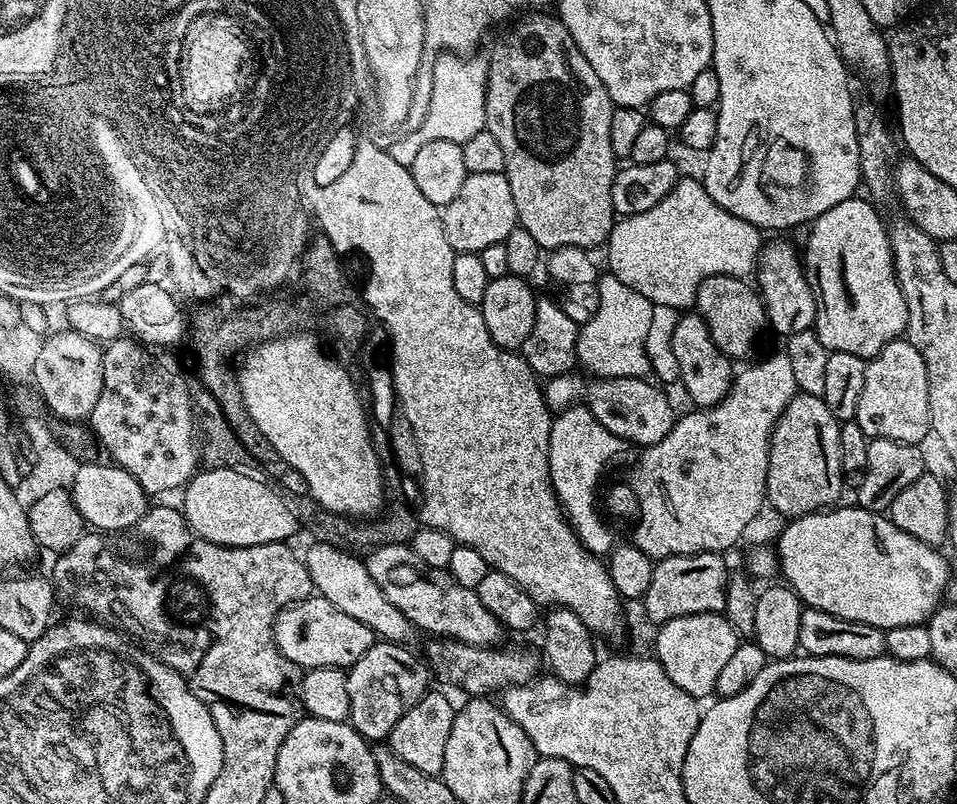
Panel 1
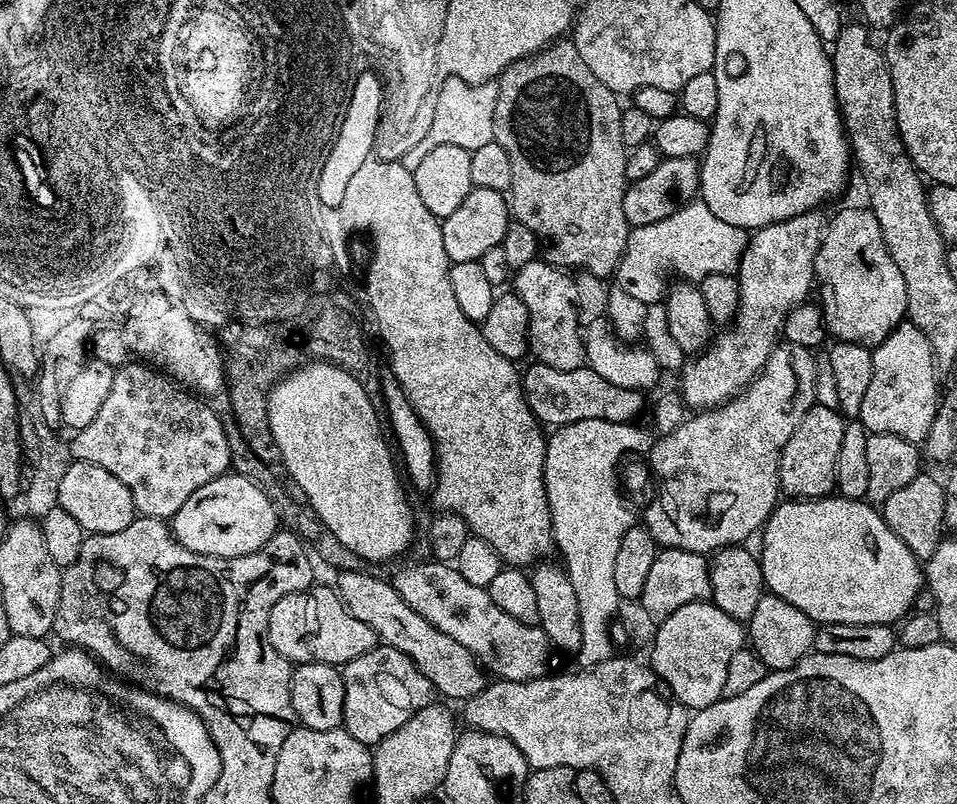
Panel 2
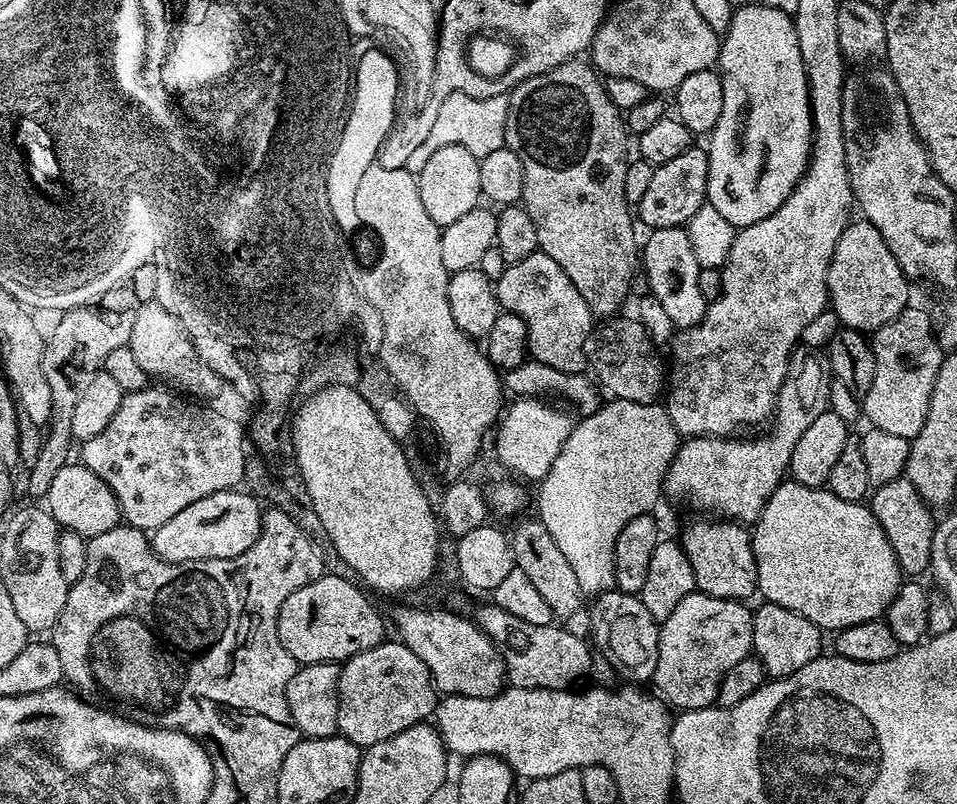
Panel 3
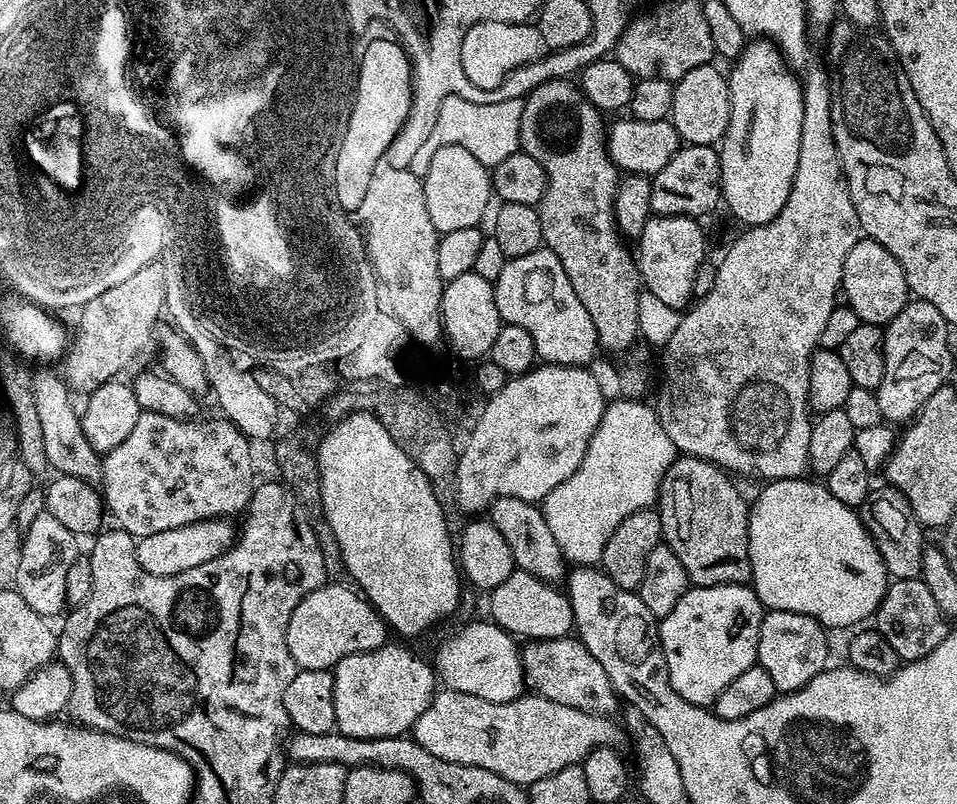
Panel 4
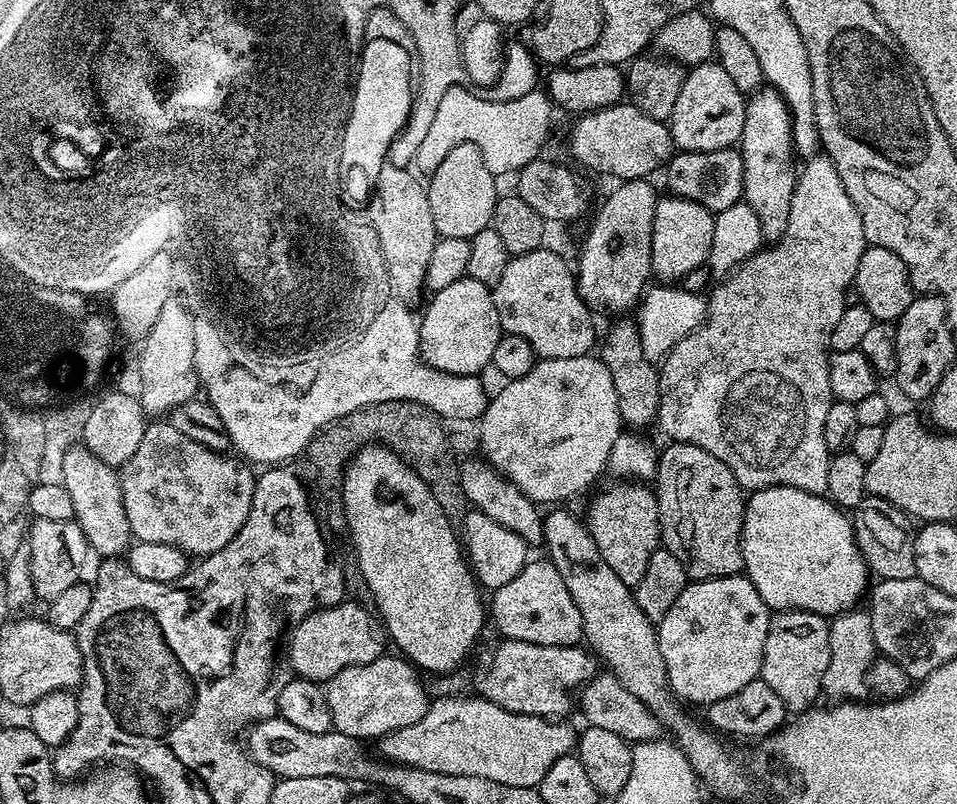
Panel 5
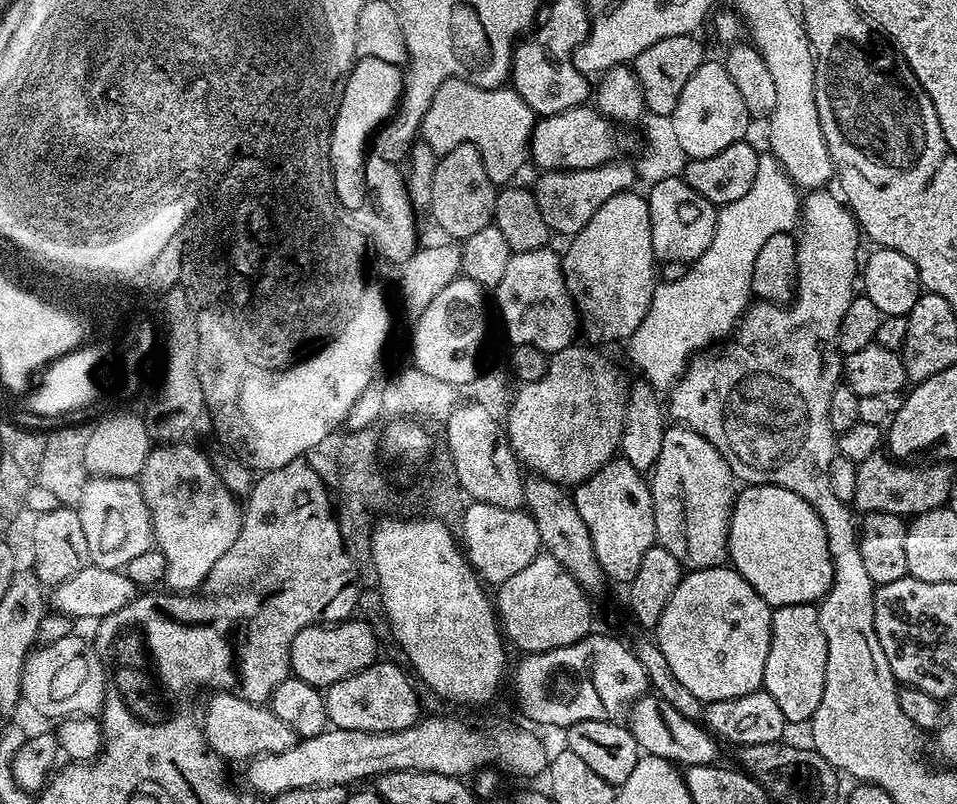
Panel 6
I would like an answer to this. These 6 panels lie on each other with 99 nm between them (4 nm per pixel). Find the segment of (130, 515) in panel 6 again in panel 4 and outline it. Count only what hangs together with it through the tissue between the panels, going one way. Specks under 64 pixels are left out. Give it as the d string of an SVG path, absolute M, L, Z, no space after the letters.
M63 379L40 380L33 383L36 409L42 429L43 445L46 448L48 468L59 473L61 476L73 476L89 482L101 479L101 453L86 442L86 434L82 430L79 413L72 406L71 391Z

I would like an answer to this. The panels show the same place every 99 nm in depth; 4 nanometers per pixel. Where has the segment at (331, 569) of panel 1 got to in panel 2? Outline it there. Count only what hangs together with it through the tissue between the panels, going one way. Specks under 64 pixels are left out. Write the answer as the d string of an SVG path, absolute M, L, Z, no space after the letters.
M363 570L339 573L340 598L352 611L354 618L358 618L358 622L366 622L366 626L370 626L370 630L374 630L377 641L381 645L402 650L402 654L410 657L418 666L418 670L422 670L422 674L426 674L433 689L439 695L441 692L445 696L441 696L445 701L467 702L471 696L477 696L486 687L486 679L484 680L486 672L476 656L470 654L470 650L466 650L466 646L454 642L454 638L442 634L442 630L430 626L430 622L426 622L426 618L422 618L422 614L410 610L410 606L402 598L402 594L398 594L395 583L388 581L387 584L386 581L371 576L369 572Z

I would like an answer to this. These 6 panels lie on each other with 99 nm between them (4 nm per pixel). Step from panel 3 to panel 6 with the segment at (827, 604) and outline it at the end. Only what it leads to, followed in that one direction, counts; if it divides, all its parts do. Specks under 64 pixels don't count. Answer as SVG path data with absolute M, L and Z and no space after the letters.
M750 484L739 489L728 531L728 560L736 573L746 578L746 582L750 582L756 593L773 608L816 604L832 589L834 566L822 518L818 518L810 502L777 484Z

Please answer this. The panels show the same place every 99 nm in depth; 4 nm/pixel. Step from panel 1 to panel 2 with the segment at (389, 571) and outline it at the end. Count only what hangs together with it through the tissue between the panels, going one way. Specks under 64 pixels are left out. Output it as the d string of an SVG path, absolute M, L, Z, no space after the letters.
M431 563L408 564L394 577L398 594L402 594L410 610L422 614L430 626L466 646L466 650L470 650L491 675L493 672L493 677L526 682L549 675L554 649L539 626L510 618L510 614L490 598L486 588L466 582L451 563Z

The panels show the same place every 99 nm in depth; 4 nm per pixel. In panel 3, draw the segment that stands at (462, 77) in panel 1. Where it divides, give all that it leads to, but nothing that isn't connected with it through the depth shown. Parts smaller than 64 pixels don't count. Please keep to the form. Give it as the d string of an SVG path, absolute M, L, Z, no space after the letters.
M462 90L449 91L445 102L439 107L439 113L429 136L422 141L422 146L418 146L418 150L414 150L414 154L410 154L405 170L411 176L419 176L422 166L426 166L426 158L442 150L442 146L466 146L466 150L470 150L470 154L474 154L477 158L504 147L507 109L507 95L474 98Z

